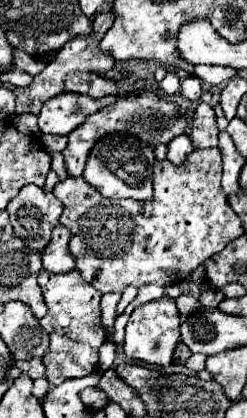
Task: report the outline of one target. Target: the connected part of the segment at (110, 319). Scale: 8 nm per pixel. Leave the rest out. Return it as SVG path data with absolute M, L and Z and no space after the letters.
M106 293L102 295L102 325L108 335L114 331L114 319L116 319L116 305L120 301L122 293Z

